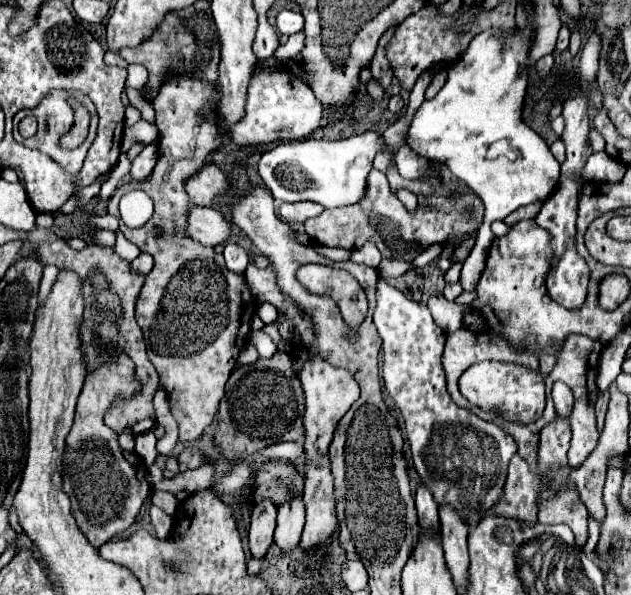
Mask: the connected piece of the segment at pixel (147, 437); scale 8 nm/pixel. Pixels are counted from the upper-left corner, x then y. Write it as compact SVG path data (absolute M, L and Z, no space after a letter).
M143 432L143 434L139 434L139 436L135 438L135 442L137 442L135 452L143 458L143 462L145 462L147 466L151 466L151 464L155 462L155 458L159 456L155 434L153 434L153 432Z

